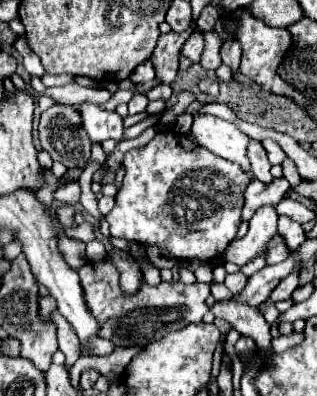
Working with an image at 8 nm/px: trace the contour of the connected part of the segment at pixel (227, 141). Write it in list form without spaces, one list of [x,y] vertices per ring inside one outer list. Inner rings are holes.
[[[196,114],[192,122],[192,136],[196,142],[216,156],[222,156],[226,160],[234,160],[242,166],[242,170],[254,178],[250,170],[250,162],[246,158],[246,146],[248,146],[248,136],[242,134],[234,124],[220,120],[212,114]]]

